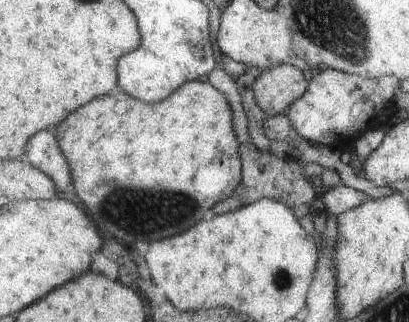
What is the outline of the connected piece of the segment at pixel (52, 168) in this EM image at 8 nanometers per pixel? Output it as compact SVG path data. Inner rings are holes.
M46 130L36 134L36 138L32 138L32 142L28 144L25 154L30 163L54 179L59 192L66 190L72 184L72 168L60 150L54 132Z

